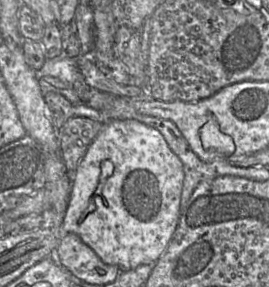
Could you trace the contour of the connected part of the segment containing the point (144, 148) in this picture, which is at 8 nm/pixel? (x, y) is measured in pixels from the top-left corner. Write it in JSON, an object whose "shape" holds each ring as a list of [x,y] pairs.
{"shape":[[[134,119],[108,120],[88,147],[86,154],[80,161],[76,173],[74,174],[69,204],[62,225],[63,230],[66,233],[74,233],[78,235],[105,264],[117,266],[121,271],[132,270],[139,265],[144,264],[154,265],[165,252],[177,229],[181,213],[183,180],[184,171],[181,160],[171,151],[164,137],[157,129]]]}

